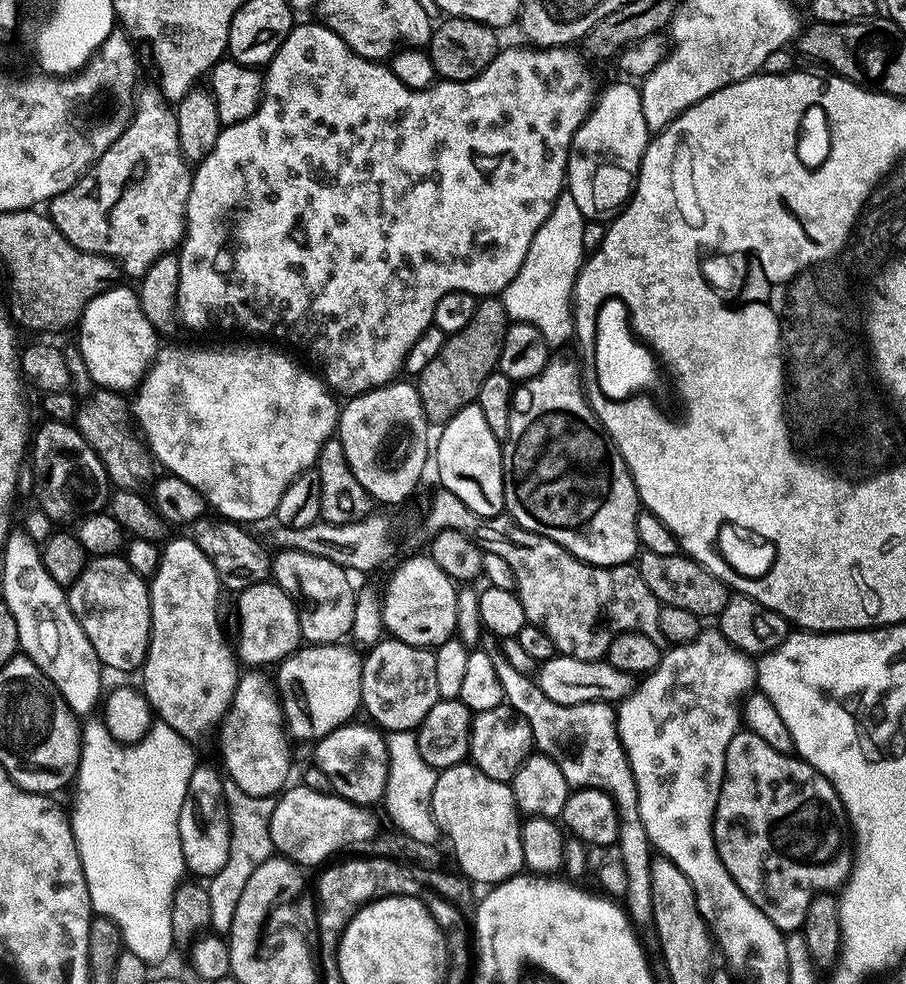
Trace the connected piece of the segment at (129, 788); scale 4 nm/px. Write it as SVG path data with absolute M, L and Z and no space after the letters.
M96 718L89 719L89 724L85 723L82 728L82 739L80 741L80 762L78 765L78 777L75 779L75 787L78 786L78 790L76 792L76 810L71 813L70 823L72 825L72 833L74 834L74 838L76 839L76 849L78 850L78 854L82 858L82 870L86 874L86 886L90 890L90 902L92 903L92 911L93 913L99 914L101 916L105 916L108 920L113 920L116 923L117 928L120 930L120 939L122 941L123 947L127 949L129 952L133 952L134 954L138 954L138 958L142 958L146 962L153 962L152 960L164 960L168 955L172 952L172 941L174 941L174 935L172 932L171 926L171 908L172 908L172 896L176 892L177 885L180 884L182 877L186 872L186 865L184 862L184 855L182 854L182 838L180 837L180 815L182 814L182 802L186 798L186 794L189 792L190 785L192 783L192 771L196 768L196 756L192 753L193 745L189 743L189 741L185 740L184 737L180 736L175 732L169 724L165 724L163 722L156 722L149 727L144 739L137 742L137 744L129 744L127 746L122 745L114 739L111 734L108 733L108 728L104 724L103 719Z

